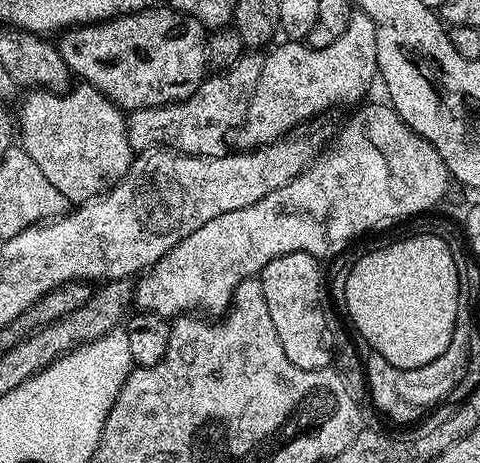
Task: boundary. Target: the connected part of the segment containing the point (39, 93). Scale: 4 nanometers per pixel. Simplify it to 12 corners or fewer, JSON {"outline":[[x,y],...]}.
{"outline":[[84,83],[21,101],[20,148],[87,202],[124,179],[126,114]]}

